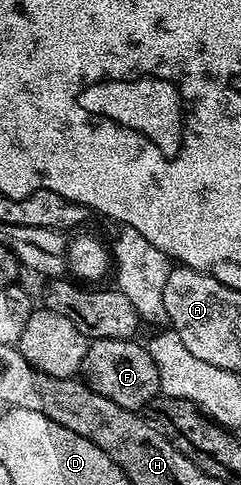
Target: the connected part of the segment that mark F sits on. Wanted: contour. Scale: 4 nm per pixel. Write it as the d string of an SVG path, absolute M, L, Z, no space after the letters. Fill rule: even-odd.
M95 339L90 342L80 369L84 382L95 393L103 393L115 405L140 412L157 398L160 390L159 369L151 357L148 346L137 344L133 339Z

